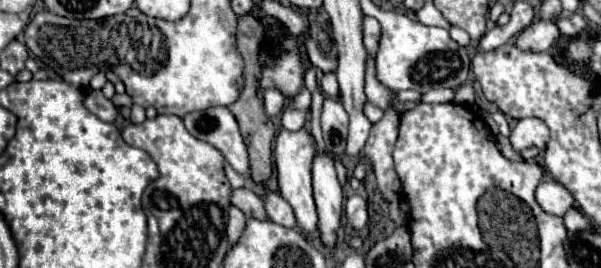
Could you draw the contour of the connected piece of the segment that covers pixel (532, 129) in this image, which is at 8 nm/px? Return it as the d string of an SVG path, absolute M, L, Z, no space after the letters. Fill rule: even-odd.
M524 118L510 132L510 144L514 152L522 152L526 148L544 148L548 142L548 126L540 118Z

